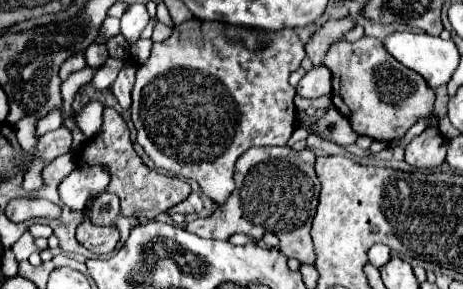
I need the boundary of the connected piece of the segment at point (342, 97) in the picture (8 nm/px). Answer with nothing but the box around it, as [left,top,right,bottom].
[325,35,439,143]

